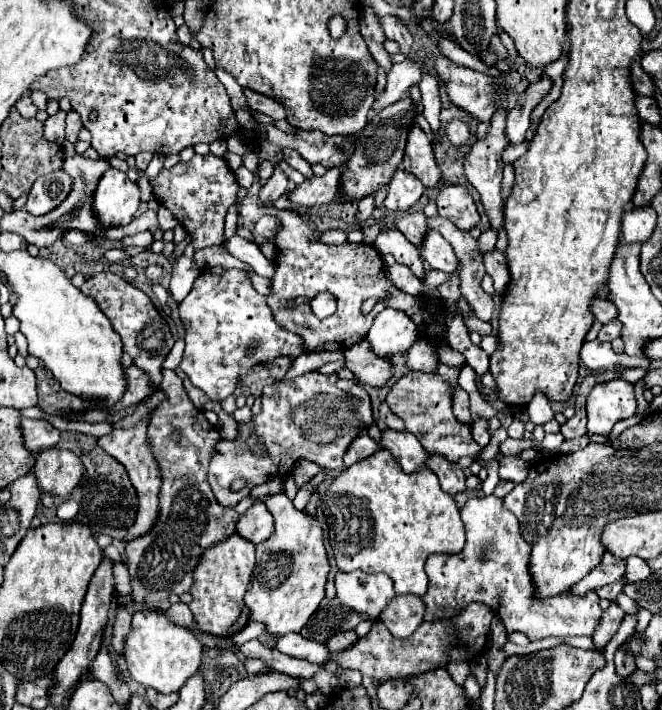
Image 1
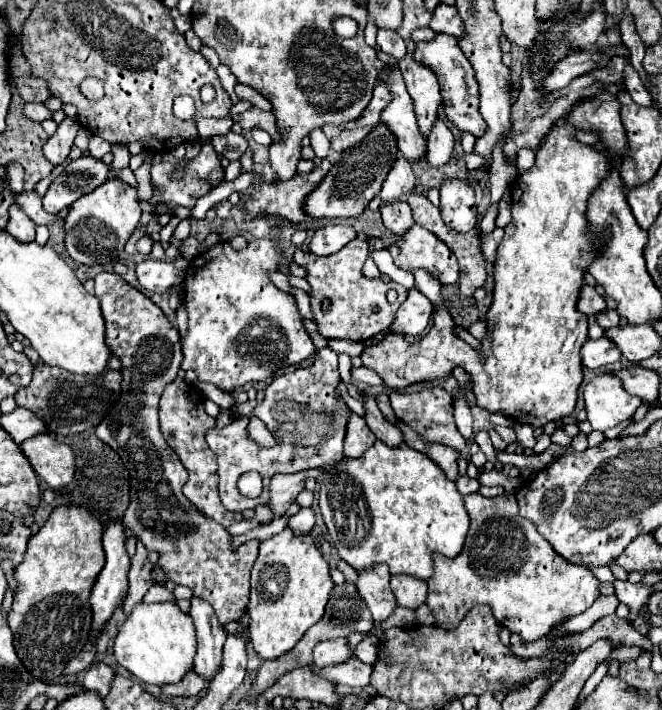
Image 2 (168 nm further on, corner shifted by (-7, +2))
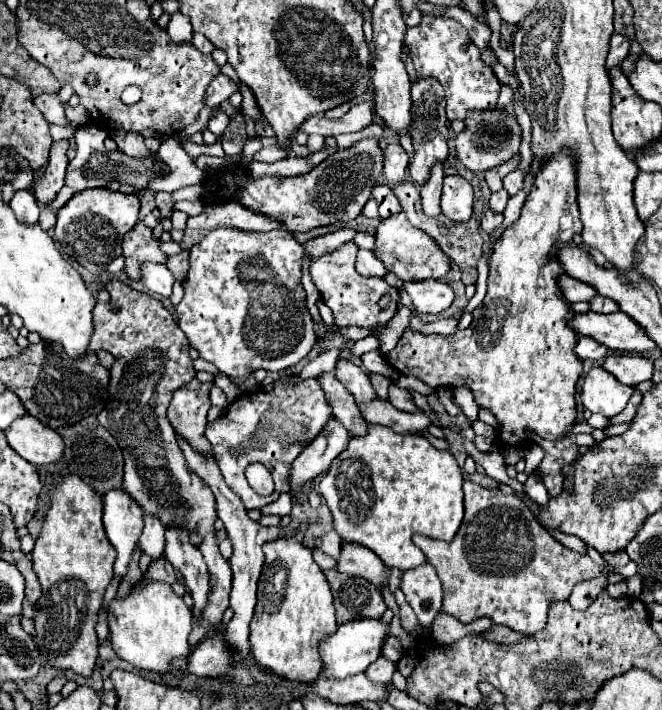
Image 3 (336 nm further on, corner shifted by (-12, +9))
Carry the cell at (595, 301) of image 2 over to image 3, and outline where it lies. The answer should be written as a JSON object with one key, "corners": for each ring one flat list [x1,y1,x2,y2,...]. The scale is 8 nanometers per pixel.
{"corners":[[560,276,560,290,564,292,564,298,574,304,574,302,590,302,596,296,596,290,592,290,592,286,574,280,570,276]]}

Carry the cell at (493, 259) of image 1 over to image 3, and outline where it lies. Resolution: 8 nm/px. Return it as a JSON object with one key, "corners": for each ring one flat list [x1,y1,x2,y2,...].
{"corners":[[486,210,484,212,484,216,482,216,482,220,480,220,480,228,486,232,486,234,490,234,494,228,498,228,500,224,502,224,502,214,500,212,494,212,494,210]]}

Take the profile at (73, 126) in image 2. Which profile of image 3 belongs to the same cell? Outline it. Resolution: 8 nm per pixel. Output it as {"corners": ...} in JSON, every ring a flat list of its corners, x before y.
{"corners":[[54,142,52,150,50,150,50,160,46,166,46,172,40,180,34,182,34,196,38,202,48,204,56,198,56,194,60,192,60,188,64,186,64,176,66,176,66,166,68,166,68,158,66,158,66,150,68,150,68,142]]}

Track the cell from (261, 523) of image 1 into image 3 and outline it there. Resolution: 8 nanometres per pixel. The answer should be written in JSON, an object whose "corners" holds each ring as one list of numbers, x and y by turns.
{"corners":[[336,420,330,424,334,426,324,428,324,432,320,432,320,436,316,436,316,440,312,440,312,444,308,444,308,448,304,448,304,452,300,452,300,456,294,460,290,472,292,490,300,490,306,480,316,478,318,474,326,474,332,460,346,450,350,442,348,430]]}

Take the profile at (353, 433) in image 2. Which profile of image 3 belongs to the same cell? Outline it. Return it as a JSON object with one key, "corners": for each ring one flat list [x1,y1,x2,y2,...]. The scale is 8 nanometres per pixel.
{"corners":[[322,372,316,378,324,388,324,396,328,404,332,404,334,418,348,428,350,436,366,434,368,424,364,422,360,410,356,408,356,400,352,400,352,394,348,392,348,388,344,388,344,384,340,384,330,372]]}

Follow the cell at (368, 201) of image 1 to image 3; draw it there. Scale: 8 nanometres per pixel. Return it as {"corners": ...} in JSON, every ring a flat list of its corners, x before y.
{"corners":[[234,228,210,230,198,244,190,248,190,270,184,286,184,298,176,306,178,326,190,340,190,346,198,350,200,358,214,364,230,378,242,378,258,368,268,372,282,372,296,366,308,356,316,344,314,322,306,308,306,292,302,288,302,260,304,256,316,258,334,252,338,246,350,242,356,236,350,228,334,230,326,236,318,236,304,244,298,244,292,232,276,228,270,232,240,232]]}

